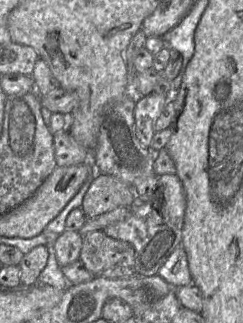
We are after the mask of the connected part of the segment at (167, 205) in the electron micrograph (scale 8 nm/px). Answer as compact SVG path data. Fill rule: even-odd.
M176 173L163 174L158 176L157 188L162 192L162 202L159 209L154 208L150 201L142 202L135 199L133 204L128 207L127 216L123 220L110 224L102 230L107 236L132 245L135 251L135 274L144 276L156 275L173 250L181 244L182 239L182 227L186 209L186 198L182 182Z

